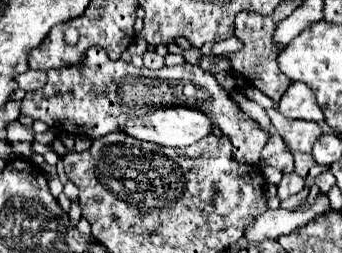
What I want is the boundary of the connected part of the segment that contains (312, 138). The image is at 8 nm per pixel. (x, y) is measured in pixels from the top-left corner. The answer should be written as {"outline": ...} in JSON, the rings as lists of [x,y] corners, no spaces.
{"outline":[[[270,108],[266,112],[289,150],[311,152],[313,144],[321,136],[321,128],[315,122],[285,118],[276,108]]]}

